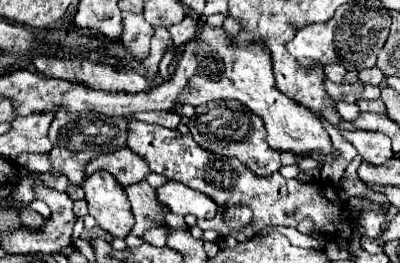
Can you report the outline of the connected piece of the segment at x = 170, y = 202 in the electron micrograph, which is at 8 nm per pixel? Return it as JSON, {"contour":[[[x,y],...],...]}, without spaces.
{"contour":[[[166,182],[164,186],[156,188],[156,200],[166,206],[172,214],[188,216],[194,214],[196,218],[212,218],[216,214],[216,204],[208,196],[194,192],[178,182]]]}

